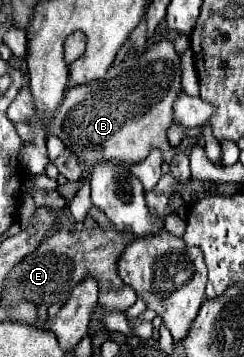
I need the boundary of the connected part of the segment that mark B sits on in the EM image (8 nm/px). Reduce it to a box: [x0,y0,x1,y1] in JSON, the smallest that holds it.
[46,40,182,166]

